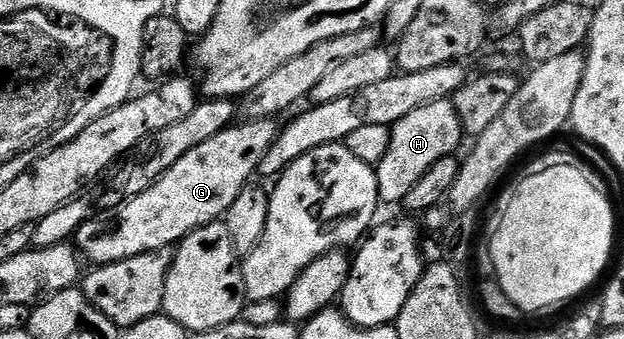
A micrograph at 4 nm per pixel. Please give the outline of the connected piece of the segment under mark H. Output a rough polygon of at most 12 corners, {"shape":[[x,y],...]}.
{"shape":[[450,99],[412,109],[390,128],[376,164],[379,200],[457,152],[464,132]]}

